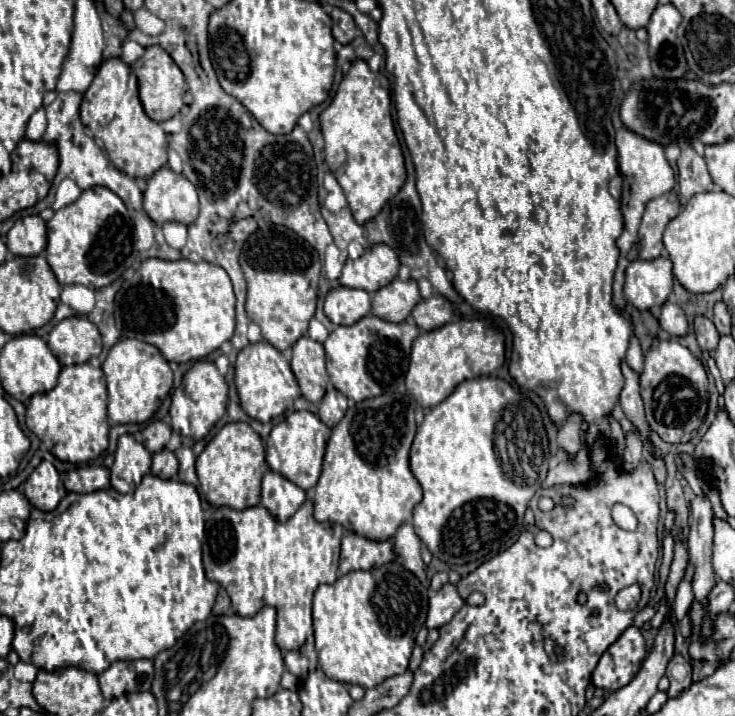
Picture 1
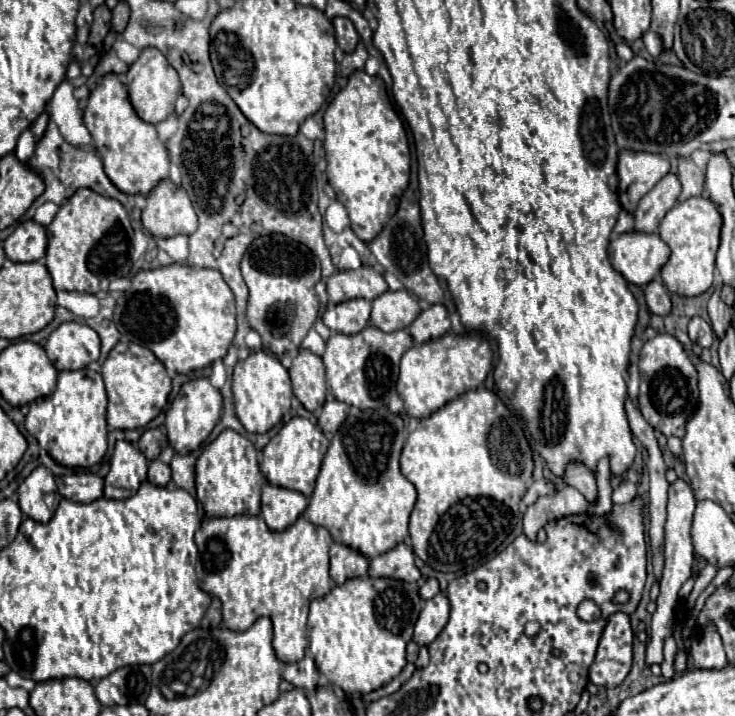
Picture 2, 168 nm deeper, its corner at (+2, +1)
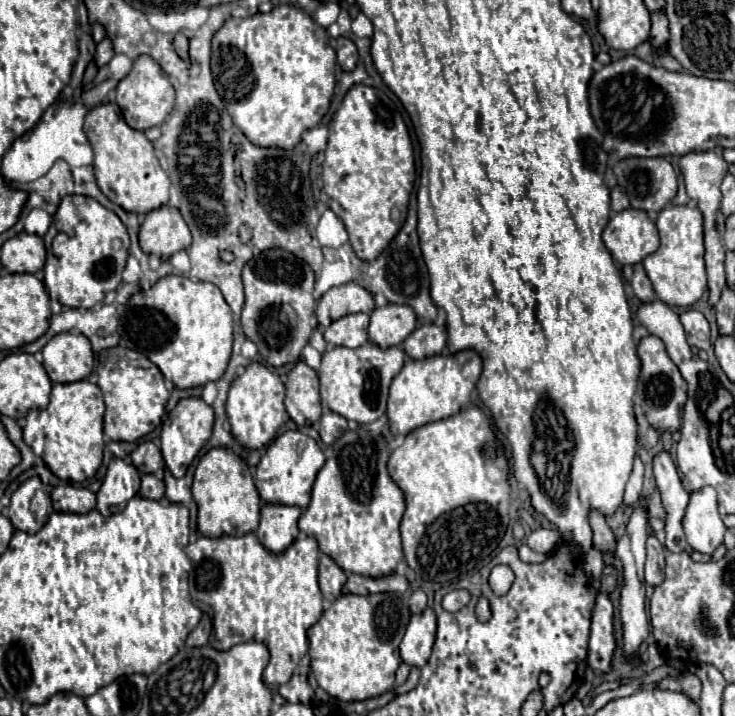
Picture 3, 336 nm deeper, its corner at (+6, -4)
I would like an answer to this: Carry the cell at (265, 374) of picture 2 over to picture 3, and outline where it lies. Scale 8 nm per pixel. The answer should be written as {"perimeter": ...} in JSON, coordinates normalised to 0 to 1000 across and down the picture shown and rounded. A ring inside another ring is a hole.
{"perimeter":[[[355,506],[339,508],[333,520],[317,531],[309,553],[309,584],[320,615],[328,617],[333,626],[358,626],[361,620],[366,620],[390,584],[385,559],[388,539],[382,528]]]}

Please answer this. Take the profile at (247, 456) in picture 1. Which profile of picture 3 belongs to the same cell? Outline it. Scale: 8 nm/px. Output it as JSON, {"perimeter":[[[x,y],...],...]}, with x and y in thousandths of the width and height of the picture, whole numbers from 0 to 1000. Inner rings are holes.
{"perimeter":[[[287,626],[265,654],[263,696],[271,707],[271,743],[276,749],[303,749],[303,743],[347,743],[352,735],[355,696],[344,676],[339,651],[309,626]]]}

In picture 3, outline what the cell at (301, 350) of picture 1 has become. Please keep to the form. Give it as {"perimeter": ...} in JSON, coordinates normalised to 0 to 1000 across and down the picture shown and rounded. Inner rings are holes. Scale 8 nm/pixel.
{"perimeter":[[[407,503],[401,514],[393,520],[388,542],[390,542],[388,570],[393,581],[404,589],[404,595],[431,589],[437,581],[431,520],[420,514],[412,503]]]}

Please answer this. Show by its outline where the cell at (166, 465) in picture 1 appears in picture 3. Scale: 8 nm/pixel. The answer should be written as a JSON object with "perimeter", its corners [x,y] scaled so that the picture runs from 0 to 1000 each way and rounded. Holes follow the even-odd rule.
{"perimeter":[[[195,662],[189,690],[200,693],[205,698],[219,698],[224,690],[224,676],[222,676],[222,670],[211,668],[211,662]]]}

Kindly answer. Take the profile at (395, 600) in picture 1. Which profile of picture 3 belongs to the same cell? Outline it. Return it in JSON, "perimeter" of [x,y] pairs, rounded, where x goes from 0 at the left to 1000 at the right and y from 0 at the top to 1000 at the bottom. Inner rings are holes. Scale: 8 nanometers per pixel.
{"perimeter":[[[540,827],[461,832],[418,880],[423,939],[431,955],[459,978],[499,978],[532,964],[546,927],[543,899],[556,863],[554,841]]]}

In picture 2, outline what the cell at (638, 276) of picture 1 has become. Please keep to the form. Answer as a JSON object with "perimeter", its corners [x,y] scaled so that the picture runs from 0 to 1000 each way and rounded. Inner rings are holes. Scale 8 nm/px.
{"perimeter":[[[856,323],[831,334],[829,362],[853,392],[864,398],[880,398],[907,367],[910,345],[894,325]]]}

